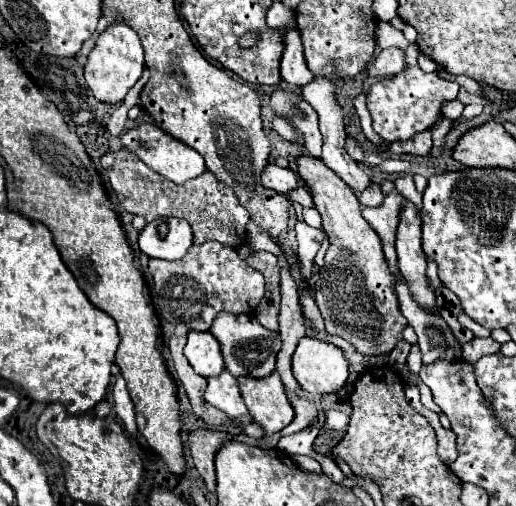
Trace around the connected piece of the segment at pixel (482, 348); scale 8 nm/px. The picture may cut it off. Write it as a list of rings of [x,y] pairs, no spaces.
[[[472,338],[462,346],[462,358],[470,364],[476,364],[482,356],[494,354],[500,350],[500,344],[494,338]]]

